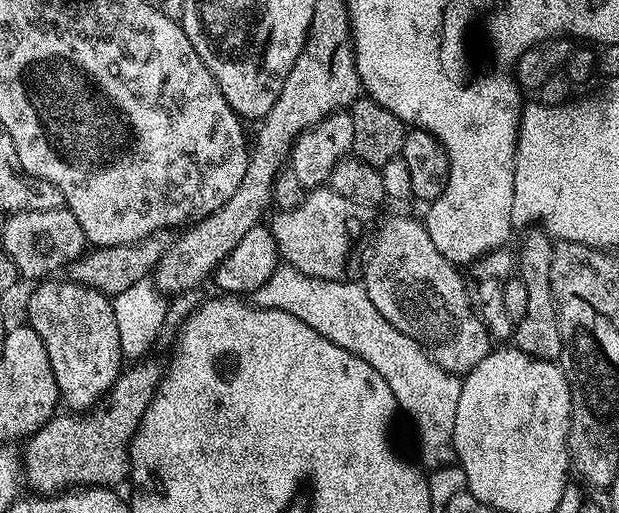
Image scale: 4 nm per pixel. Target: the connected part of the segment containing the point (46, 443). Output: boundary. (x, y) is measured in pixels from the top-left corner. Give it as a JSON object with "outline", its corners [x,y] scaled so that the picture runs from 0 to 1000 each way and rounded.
{"outline":[[[226,698],[194,723],[178,762],[147,799],[90,805],[65,840],[42,858],[44,873],[34,879],[34,918],[42,940],[44,934],[50,940],[52,959],[74,969],[131,947],[179,949],[207,932],[212,862],[267,721],[262,706],[257,710],[244,698]]]}

